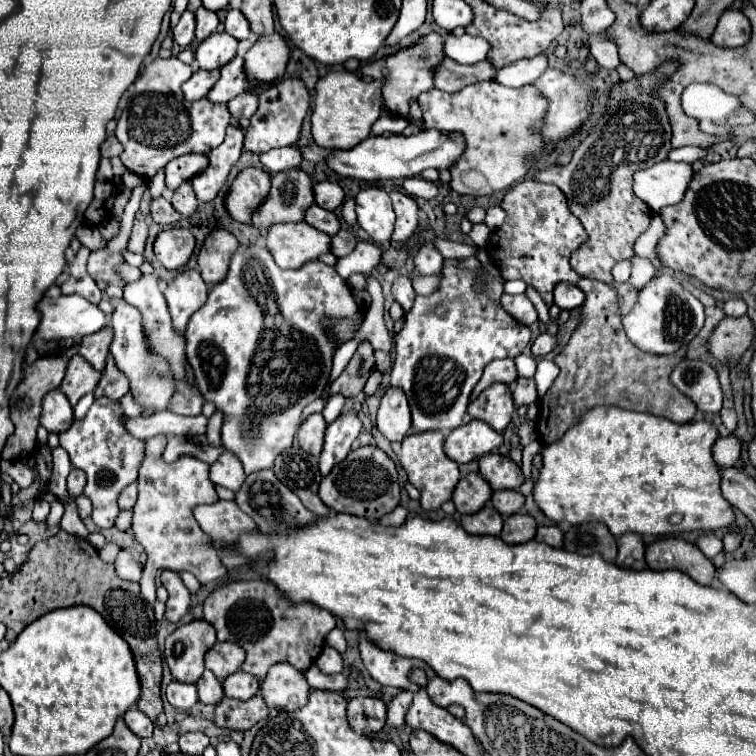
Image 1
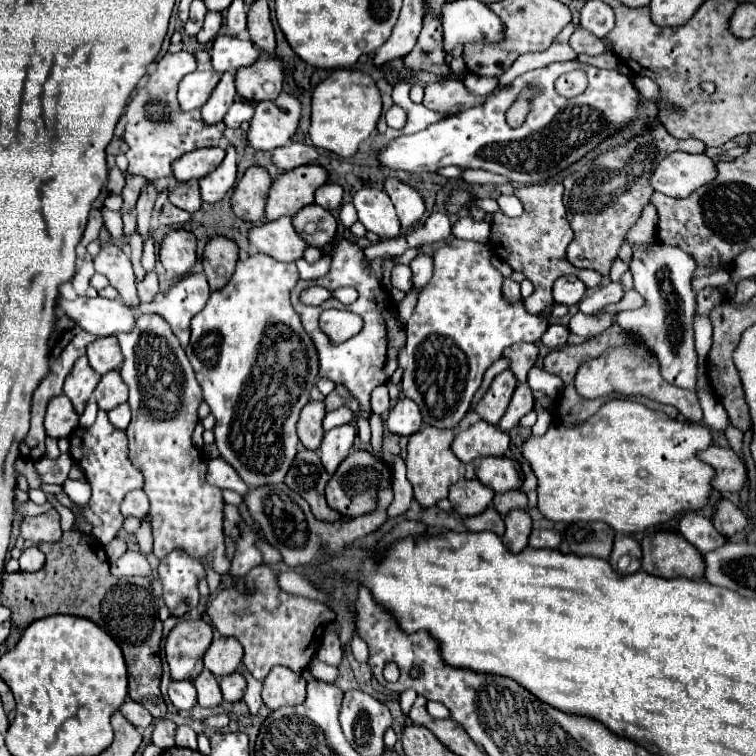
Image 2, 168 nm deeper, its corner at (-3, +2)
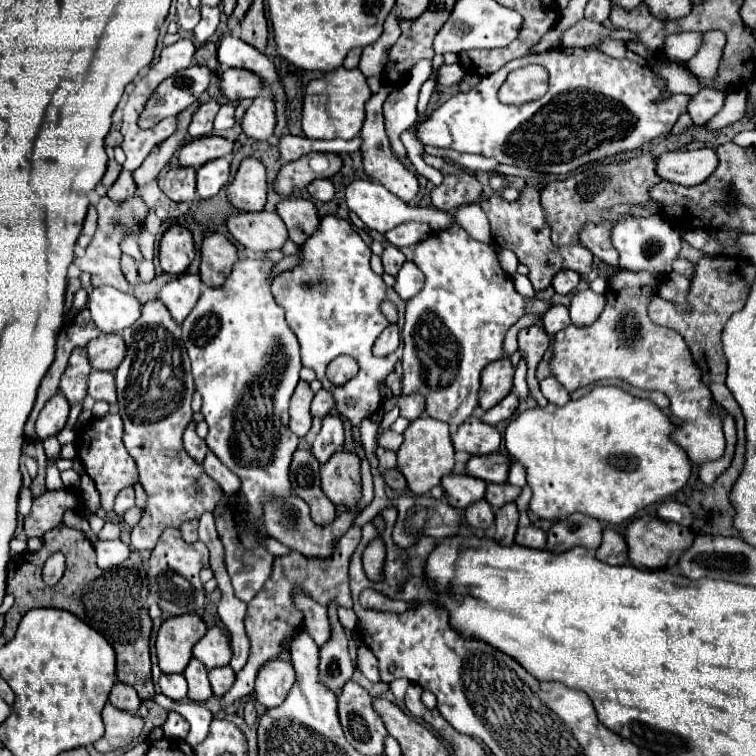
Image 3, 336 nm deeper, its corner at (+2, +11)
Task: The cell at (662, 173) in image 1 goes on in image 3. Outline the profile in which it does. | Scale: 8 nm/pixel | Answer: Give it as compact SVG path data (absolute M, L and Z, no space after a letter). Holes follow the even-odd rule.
M699 148L689 152L665 152L657 160L657 172L667 182L683 186L701 184L717 168L717 154L711 148Z

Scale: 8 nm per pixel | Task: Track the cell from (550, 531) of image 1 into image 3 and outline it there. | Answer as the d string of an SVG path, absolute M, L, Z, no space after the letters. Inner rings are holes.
M529 526L529 528L519 528L515 534L515 544L517 546L525 546L525 548L535 548L535 550L543 550L545 548L545 532Z

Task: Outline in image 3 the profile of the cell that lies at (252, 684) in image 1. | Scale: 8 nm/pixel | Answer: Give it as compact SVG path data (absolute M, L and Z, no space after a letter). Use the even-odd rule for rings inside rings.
M223 666L223 668L209 670L209 682L211 682L213 694L221 698L221 696L233 686L233 682L235 682L235 672L231 670L231 666Z

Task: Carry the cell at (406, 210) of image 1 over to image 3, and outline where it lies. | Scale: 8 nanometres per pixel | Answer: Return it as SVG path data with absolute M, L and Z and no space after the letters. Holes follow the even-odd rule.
M385 84L385 86L381 86L381 90L379 90L377 94L373 94L373 96L369 98L369 102L365 104L365 124L363 124L363 128L361 128L361 140L363 140L363 144L361 144L359 152L361 152L361 156L363 156L363 168L365 168L365 172L367 172L373 180L381 182L389 192L393 192L393 194L399 196L401 200L409 202L409 200L413 200L413 198L417 196L419 184L417 184L417 176L415 176L411 170L407 170L407 168L397 160L397 156L391 152L391 146L389 146L389 138L387 138L387 132L385 132L385 126L383 126L383 110L381 110L381 106L383 106L385 98L389 96L389 92L391 92L391 88Z

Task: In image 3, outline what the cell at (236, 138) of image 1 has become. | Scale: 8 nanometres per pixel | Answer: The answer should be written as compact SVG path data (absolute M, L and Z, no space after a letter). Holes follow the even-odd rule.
M217 158L197 168L197 194L201 198L213 198L229 180L229 162Z

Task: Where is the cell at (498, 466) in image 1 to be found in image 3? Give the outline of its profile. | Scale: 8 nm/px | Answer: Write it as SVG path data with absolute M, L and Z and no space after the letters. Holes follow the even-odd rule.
M489 454L489 456L471 456L467 462L465 472L469 476L481 478L493 484L505 484L509 474L509 458L503 454Z

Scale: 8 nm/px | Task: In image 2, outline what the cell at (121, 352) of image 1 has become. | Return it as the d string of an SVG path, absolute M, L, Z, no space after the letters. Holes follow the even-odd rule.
M156 313L138 315L136 325L130 333L118 333L120 349L124 355L124 363L120 369L122 379L130 389L130 409L132 409L132 423L128 425L126 433L130 439L130 461L132 465L144 475L144 493L150 499L150 525L154 535L154 555L164 559L166 553L174 549L186 551L194 559L212 557L212 569L218 575L226 575L230 571L230 559L226 555L224 533L222 533L222 509L224 499L222 491L210 483L206 483L206 465L208 457L200 457L200 449L192 443L194 423L198 419L196 409L202 401L202 389L194 377L192 365L180 347L178 339L174 337L170 325Z

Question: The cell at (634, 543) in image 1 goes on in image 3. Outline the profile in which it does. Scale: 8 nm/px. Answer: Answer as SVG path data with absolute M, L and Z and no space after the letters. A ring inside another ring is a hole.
M605 528L601 546L595 550L595 556L611 566L627 564L627 544L623 536L613 528Z

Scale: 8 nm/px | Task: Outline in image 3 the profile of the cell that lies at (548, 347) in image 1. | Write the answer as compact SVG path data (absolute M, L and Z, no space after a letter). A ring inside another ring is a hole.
M553 304L543 316L543 326L545 326L545 332L549 336L555 336L555 332L559 332L561 328L565 328L569 324L571 324L569 310L563 304Z

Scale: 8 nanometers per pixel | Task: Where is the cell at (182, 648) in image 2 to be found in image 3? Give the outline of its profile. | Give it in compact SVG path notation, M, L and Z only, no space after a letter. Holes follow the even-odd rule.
M181 614L167 618L155 640L159 668L165 674L183 672L193 658L191 648L207 632L205 622L197 614Z

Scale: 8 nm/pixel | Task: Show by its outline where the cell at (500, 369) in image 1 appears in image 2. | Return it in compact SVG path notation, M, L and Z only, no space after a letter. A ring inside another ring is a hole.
M518 343L518 345L512 345L510 349L504 349L502 357L510 361L508 369L514 373L516 381L522 383L526 381L530 365L534 365L538 357L538 349L534 347L534 343Z

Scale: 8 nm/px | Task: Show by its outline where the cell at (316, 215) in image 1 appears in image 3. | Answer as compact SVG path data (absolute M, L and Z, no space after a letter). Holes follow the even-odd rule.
M283 200L277 204L275 212L285 222L289 240L293 240L297 246L301 246L319 224L317 208L309 200Z

